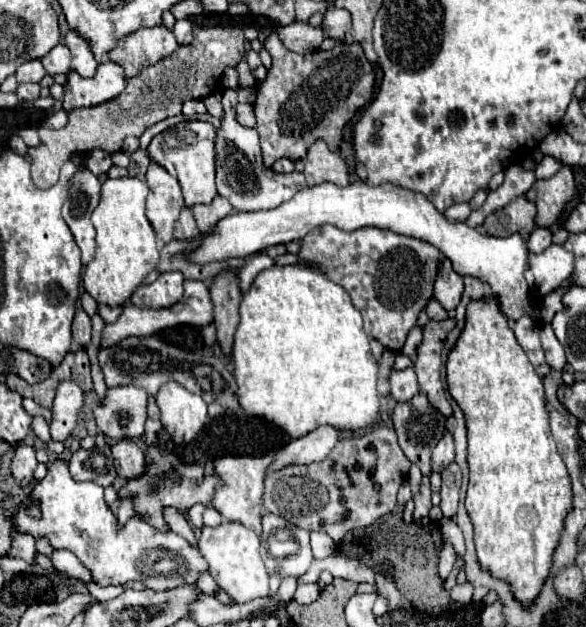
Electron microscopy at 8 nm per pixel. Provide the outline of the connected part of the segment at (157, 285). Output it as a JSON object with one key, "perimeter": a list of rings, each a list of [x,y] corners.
{"perimeter":[[[164,272],[152,284],[142,284],[132,294],[130,302],[138,308],[168,308],[182,296],[184,276],[180,272]]]}

